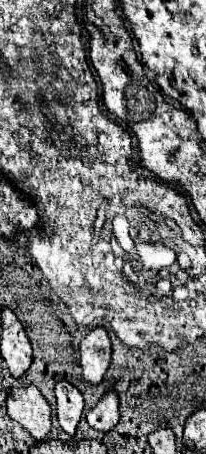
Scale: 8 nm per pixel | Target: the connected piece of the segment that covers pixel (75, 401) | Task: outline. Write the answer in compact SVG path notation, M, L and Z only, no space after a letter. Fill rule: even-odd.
M60 380L54 388L56 392L56 400L58 400L58 408L56 408L56 416L58 416L58 422L60 422L60 428L74 436L76 432L76 426L80 422L80 416L82 416L82 408L84 408L84 398L80 394L78 388L74 388L70 382L66 380Z

